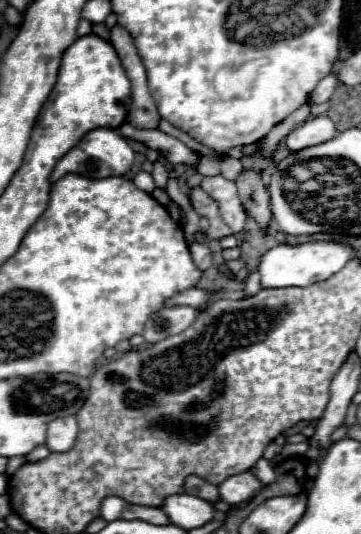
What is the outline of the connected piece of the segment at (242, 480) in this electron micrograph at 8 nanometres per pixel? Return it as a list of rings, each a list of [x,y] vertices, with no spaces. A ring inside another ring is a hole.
[[[245,471],[245,473],[225,479],[217,489],[219,489],[221,501],[225,501],[227,505],[237,505],[237,503],[249,499],[251,495],[259,493],[263,489],[263,485],[253,473]]]

